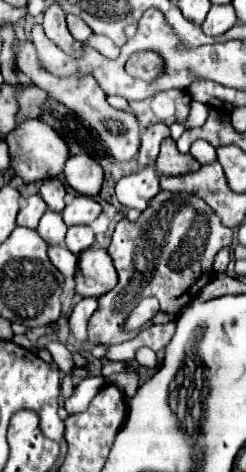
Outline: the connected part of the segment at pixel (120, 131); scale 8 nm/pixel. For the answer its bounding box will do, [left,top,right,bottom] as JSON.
[16,40,140,160]

